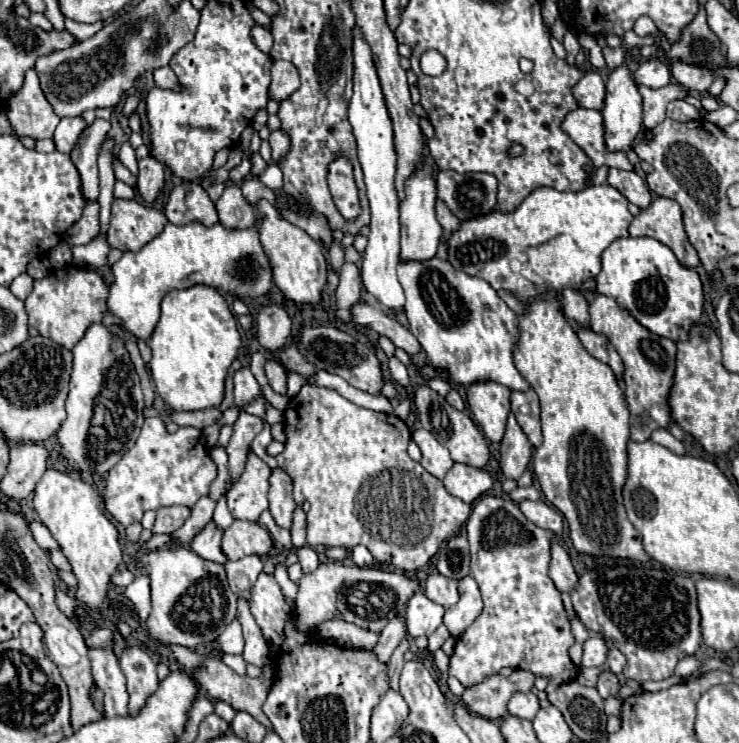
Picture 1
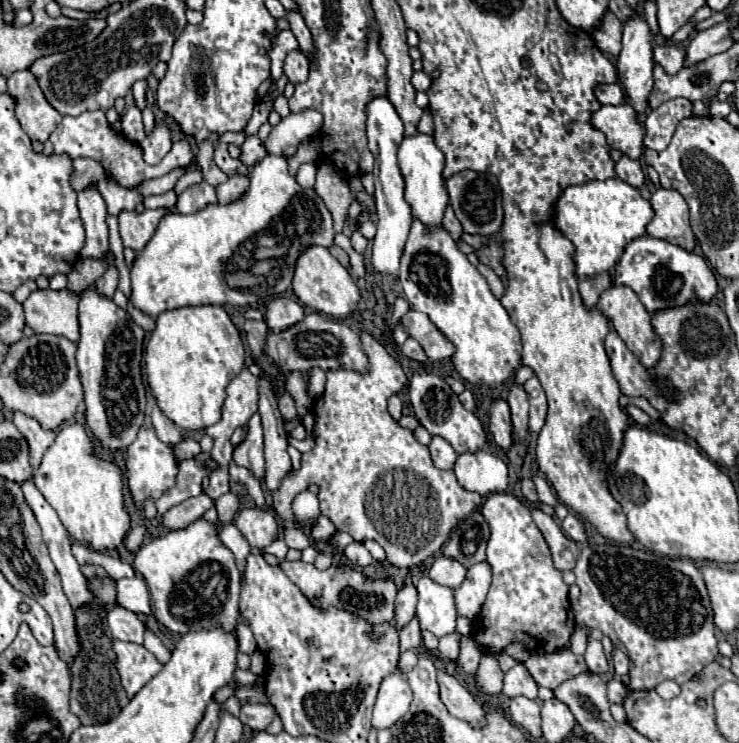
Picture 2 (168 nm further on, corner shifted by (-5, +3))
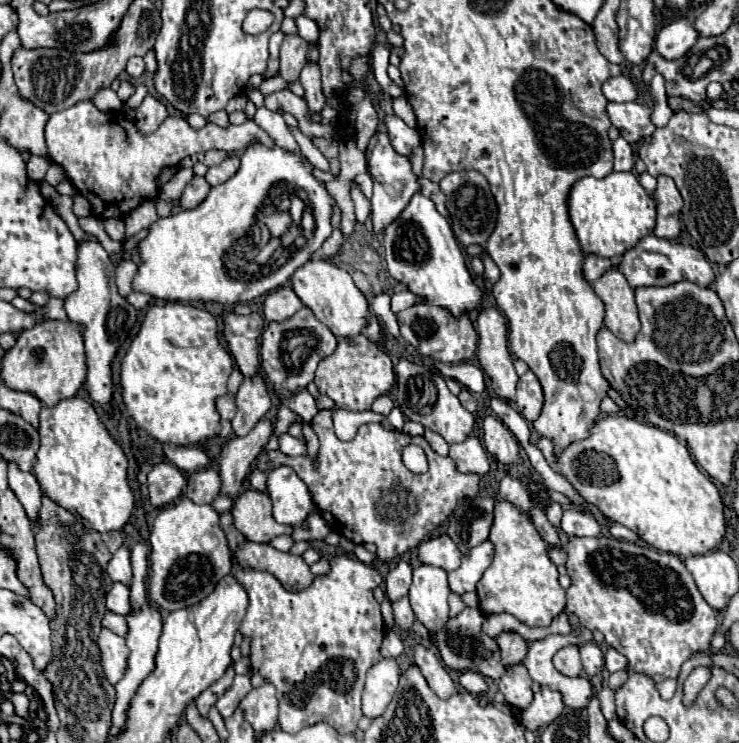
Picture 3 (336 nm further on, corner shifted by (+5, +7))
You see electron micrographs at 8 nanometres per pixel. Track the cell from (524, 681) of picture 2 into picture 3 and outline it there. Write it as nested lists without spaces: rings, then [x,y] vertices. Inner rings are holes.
[[[505,631],[497,637],[497,643],[505,665],[517,665],[527,655],[527,641],[519,633]]]

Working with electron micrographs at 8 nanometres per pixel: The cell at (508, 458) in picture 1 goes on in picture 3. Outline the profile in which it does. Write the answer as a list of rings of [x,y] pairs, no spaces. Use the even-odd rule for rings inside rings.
[[[481,307],[477,317],[479,349],[477,359],[483,371],[491,377],[493,389],[501,399],[515,399],[517,373],[507,349],[507,325],[497,307]]]

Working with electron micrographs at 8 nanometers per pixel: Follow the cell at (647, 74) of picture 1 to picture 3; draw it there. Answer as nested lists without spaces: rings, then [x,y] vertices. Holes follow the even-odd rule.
[[[679,17],[663,25],[657,33],[655,49],[665,59],[679,59],[683,57],[699,39],[699,31],[687,17]]]

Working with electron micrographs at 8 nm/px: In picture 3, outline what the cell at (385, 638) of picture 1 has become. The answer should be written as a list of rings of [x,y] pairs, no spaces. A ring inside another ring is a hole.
[[[399,561],[395,569],[389,571],[389,575],[385,577],[385,585],[387,585],[387,597],[391,601],[397,601],[399,597],[409,593],[409,585],[411,585],[411,565],[407,561]]]

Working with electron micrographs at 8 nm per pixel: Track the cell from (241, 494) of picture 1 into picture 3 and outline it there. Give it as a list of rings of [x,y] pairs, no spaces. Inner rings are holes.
[[[261,373],[253,377],[243,377],[243,383],[237,393],[237,415],[233,417],[235,435],[247,435],[253,425],[265,417],[271,409],[271,397],[267,391],[267,383]]]

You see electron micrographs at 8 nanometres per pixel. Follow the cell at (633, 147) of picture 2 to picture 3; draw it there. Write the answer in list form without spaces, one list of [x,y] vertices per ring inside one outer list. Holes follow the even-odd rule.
[[[609,103],[607,113],[611,123],[619,129],[621,137],[629,143],[637,143],[649,135],[653,135],[655,125],[651,121],[651,107],[643,103]]]

